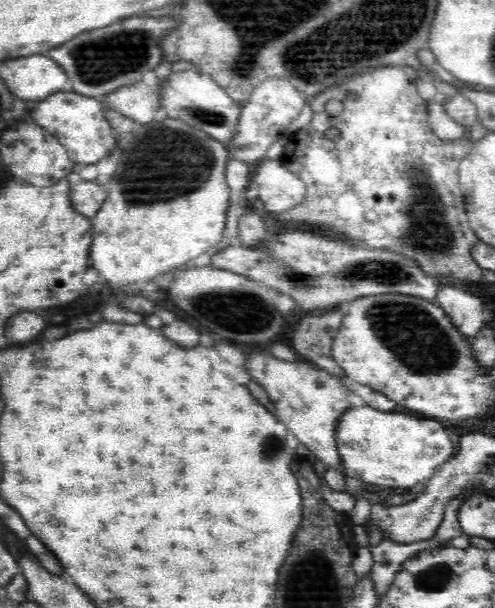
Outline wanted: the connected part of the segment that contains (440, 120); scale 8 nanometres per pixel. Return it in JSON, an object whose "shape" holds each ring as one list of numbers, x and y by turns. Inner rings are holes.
{"shape":[[427,101,426,107,429,126,441,140,454,141,468,136,468,127,449,116,443,103]]}

